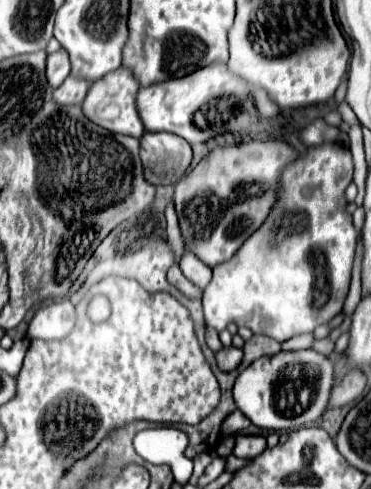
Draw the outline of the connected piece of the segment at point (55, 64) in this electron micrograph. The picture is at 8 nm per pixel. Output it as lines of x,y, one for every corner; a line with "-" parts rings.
59,49
47,57
47,81
53,89
65,81
69,71
71,71
71,65
65,49

